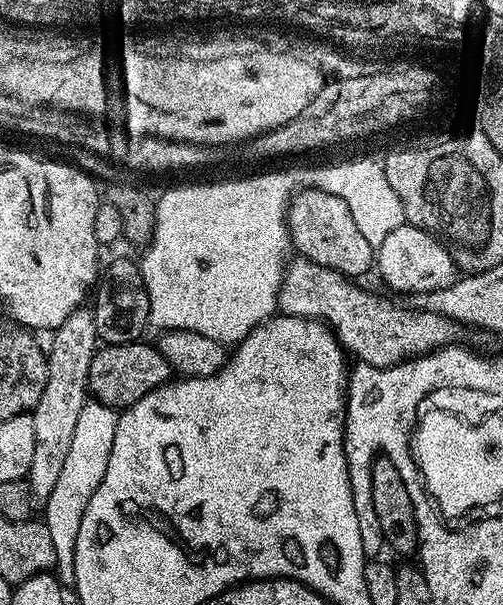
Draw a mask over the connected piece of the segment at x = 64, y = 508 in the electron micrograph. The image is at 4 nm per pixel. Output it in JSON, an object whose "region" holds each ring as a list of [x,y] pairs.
{"region":[[[89,399],[82,406],[82,414],[78,414],[78,423],[74,426],[74,438],[70,441],[70,451],[66,454],[66,462],[62,462],[62,474],[50,498],[42,506],[42,522],[50,530],[50,538],[54,541],[56,566],[54,575],[61,587],[75,587],[74,582],[74,546],[78,543],[78,526],[82,526],[82,514],[86,514],[86,506],[98,490],[102,482],[102,474],[106,474],[106,466],[110,462],[110,450],[114,446],[114,430],[118,412],[108,408],[94,399]]]}

